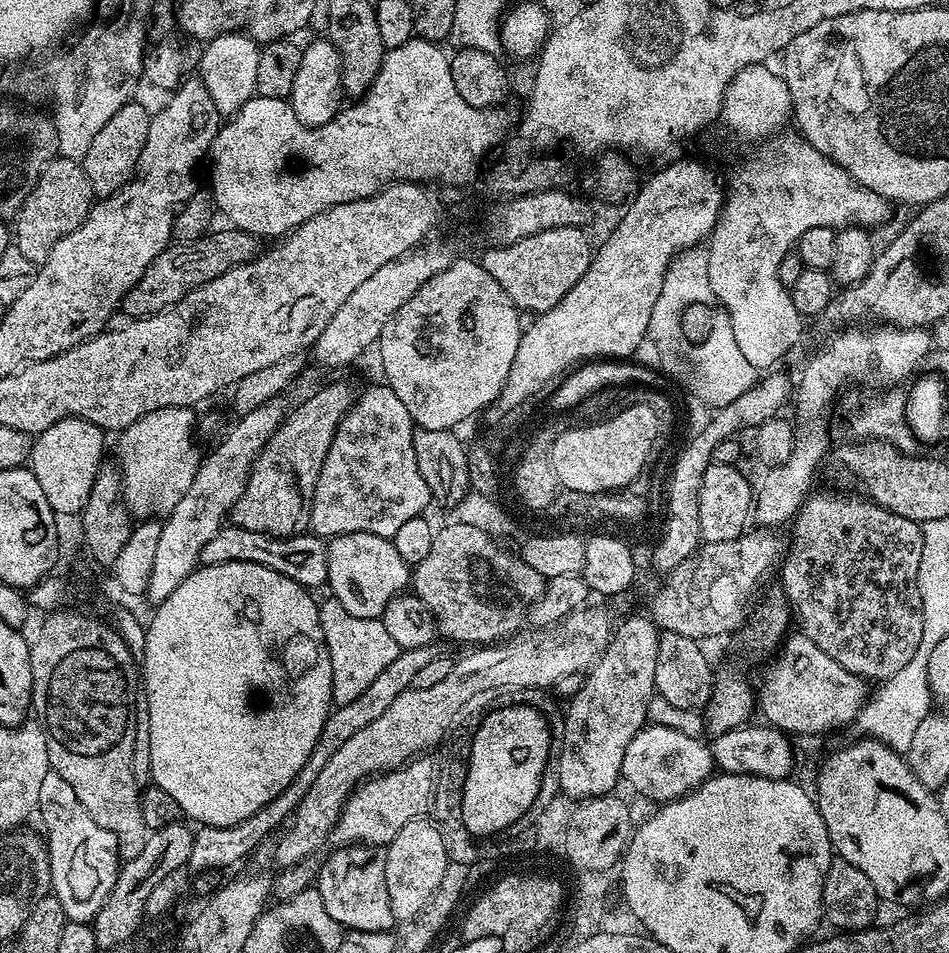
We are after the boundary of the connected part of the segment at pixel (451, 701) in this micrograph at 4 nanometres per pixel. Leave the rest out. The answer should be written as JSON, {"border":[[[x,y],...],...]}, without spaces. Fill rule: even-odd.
{"border":[[[585,606],[580,611],[573,612],[562,621],[562,626],[555,630],[536,630],[533,631],[533,636],[520,634],[505,642],[497,643],[495,646],[473,647],[461,660],[457,659],[453,663],[450,674],[446,674],[446,678],[442,678],[442,682],[437,682],[435,686],[429,688],[407,688],[402,694],[398,694],[398,698],[394,698],[394,703],[386,711],[378,718],[374,718],[374,722],[370,722],[368,726],[362,726],[362,730],[358,730],[358,734],[354,734],[348,741],[342,742],[342,746],[338,746],[338,750],[330,758],[330,762],[326,762],[326,766],[322,766],[322,774],[318,774],[318,778],[314,778],[314,786],[310,786],[306,798],[302,798],[302,802],[292,813],[286,827],[275,837],[275,840],[277,839],[278,868],[292,870],[303,865],[300,863],[307,856],[314,855],[316,848],[322,847],[324,840],[326,844],[331,837],[332,828],[338,822],[349,794],[358,785],[377,774],[391,772],[394,768],[403,768],[408,761],[427,753],[424,751],[434,747],[447,734],[448,727],[455,722],[456,716],[458,720],[461,713],[477,698],[483,697],[485,693],[503,685],[521,685],[525,690],[548,688],[551,684],[556,684],[559,680],[574,675],[575,672],[583,673],[591,668],[596,662],[596,657],[604,651],[604,647],[608,645],[610,639],[610,624],[608,628],[607,614],[600,608],[592,607]]]}

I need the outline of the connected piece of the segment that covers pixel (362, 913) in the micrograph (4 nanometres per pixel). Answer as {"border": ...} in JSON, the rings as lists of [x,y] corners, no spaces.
{"border":[[[370,844],[337,847],[320,868],[318,887],[326,914],[347,928],[359,932],[386,932],[397,923],[390,910],[390,894],[386,894],[384,852]]]}

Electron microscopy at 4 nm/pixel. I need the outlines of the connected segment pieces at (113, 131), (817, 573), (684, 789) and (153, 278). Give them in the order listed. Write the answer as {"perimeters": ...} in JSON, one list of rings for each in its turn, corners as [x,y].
{"perimeters":[[[[129,102],[94,134],[94,142],[90,142],[90,150],[86,150],[84,159],[84,173],[90,182],[93,193],[103,198],[113,196],[122,191],[136,175],[136,164],[140,161],[142,146],[146,146],[146,134],[150,134],[150,122],[152,117],[149,109],[144,109],[137,102]]],[[[818,492],[809,495],[808,499],[804,501],[804,505],[800,507],[800,511],[791,521],[790,528],[796,531],[796,545],[789,552],[787,549],[782,560],[782,567],[779,569],[779,572],[781,571],[780,580],[784,583],[785,594],[783,593],[783,595],[786,597],[787,603],[791,605],[791,615],[795,619],[796,616],[800,619],[799,631],[808,636],[810,642],[814,642],[814,646],[818,646],[818,650],[830,654],[830,658],[834,658],[838,662],[838,666],[846,666],[846,670],[850,670],[855,676],[861,676],[866,681],[883,682],[889,680],[894,674],[898,674],[898,670],[902,670],[902,666],[906,666],[906,662],[910,662],[910,658],[914,658],[914,654],[922,642],[924,619],[922,618],[920,587],[916,581],[918,566],[922,562],[922,538],[924,534],[921,525],[911,521],[910,518],[899,517],[898,514],[884,509],[868,498],[859,500],[856,496],[836,497]]],[[[649,723],[634,734],[622,758],[620,775],[640,796],[655,802],[677,800],[713,775],[712,749],[707,743],[695,740],[695,735],[679,732],[670,726]]],[[[224,226],[221,232],[216,231],[209,231],[196,240],[177,243],[176,249],[169,246],[161,251],[143,272],[139,282],[124,295],[121,311],[125,311],[132,320],[164,312],[198,286],[226,274],[226,270],[230,270],[233,264],[243,264],[245,260],[251,260],[257,255],[257,237],[239,232],[231,226]]]]}

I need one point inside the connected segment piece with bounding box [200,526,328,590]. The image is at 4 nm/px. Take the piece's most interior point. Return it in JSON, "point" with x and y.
{"point":[304,557]}

